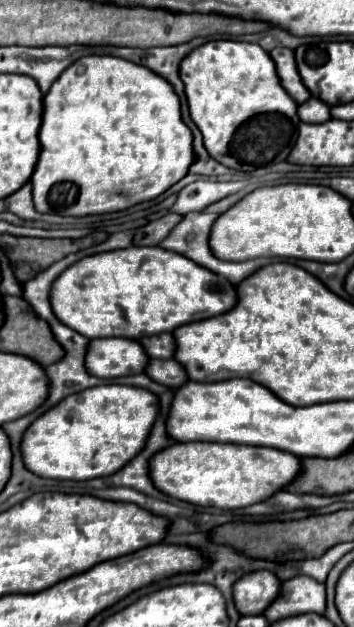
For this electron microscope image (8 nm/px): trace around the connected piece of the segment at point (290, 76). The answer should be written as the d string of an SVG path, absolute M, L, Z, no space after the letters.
M276 47L270 51L272 61L276 63L276 71L280 77L282 87L286 89L286 93L300 105L306 99L310 99L308 89L302 85L302 79L296 71L296 63L294 63L294 53L288 47Z

